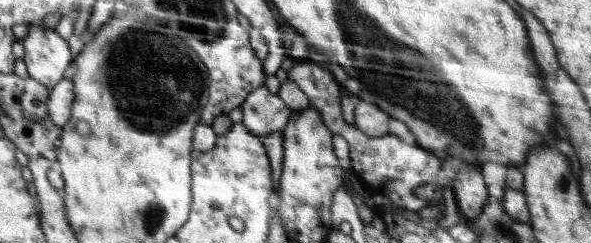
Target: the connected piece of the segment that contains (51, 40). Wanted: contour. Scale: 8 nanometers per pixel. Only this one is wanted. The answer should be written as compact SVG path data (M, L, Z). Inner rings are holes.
M42 21L27 25L30 32L22 42L27 51L24 60L29 74L44 85L56 88L74 61L68 38L62 37L57 28L44 26Z

